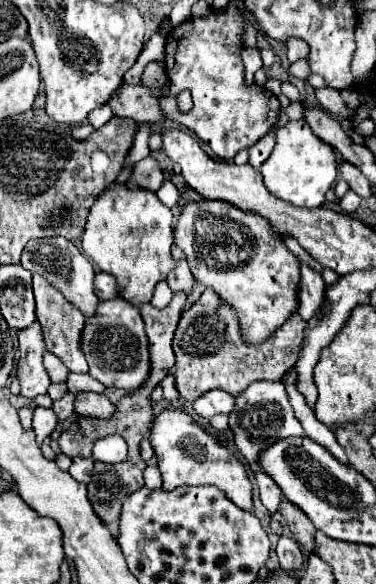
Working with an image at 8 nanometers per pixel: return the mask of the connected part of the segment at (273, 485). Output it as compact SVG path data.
M257 470L255 472L255 480L257 480L257 486L259 486L259 496L261 496L261 502L263 506L273 514L277 512L277 506L279 502L283 500L283 492L281 488L277 486L277 482L271 482L271 478L267 474L263 474L263 470Z

